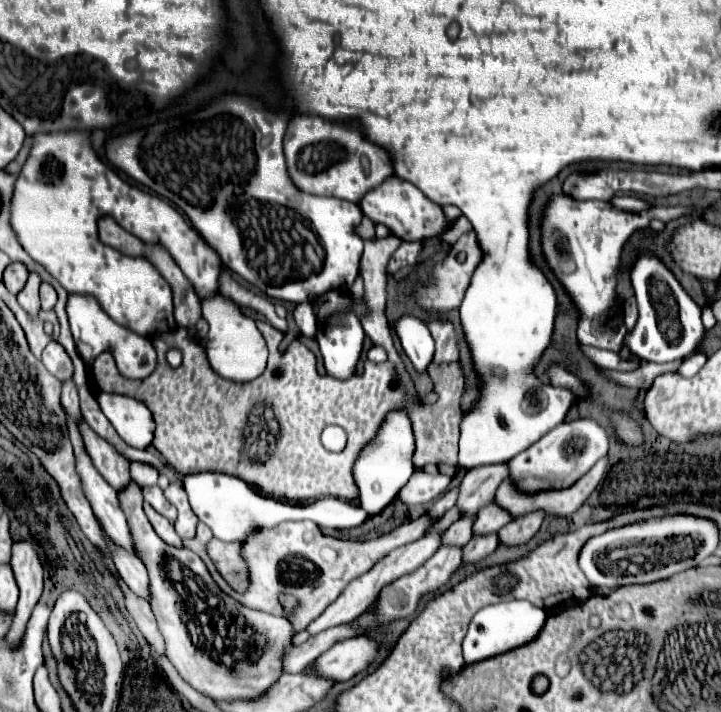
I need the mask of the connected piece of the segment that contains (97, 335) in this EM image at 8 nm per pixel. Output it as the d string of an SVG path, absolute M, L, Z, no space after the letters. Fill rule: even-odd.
M69 293L69 297L67 297L67 315L69 315L69 325L71 325L71 333L75 337L75 343L91 347L91 359L95 359L101 351L111 349L113 357L117 361L117 369L123 377L143 379L143 377L153 373L153 369L155 369L155 349L153 349L151 341L147 337L137 335L135 331L115 323L101 309L101 305L97 303L95 297Z

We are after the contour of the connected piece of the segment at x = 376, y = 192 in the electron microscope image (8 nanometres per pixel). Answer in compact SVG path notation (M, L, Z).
M389 177L385 179L379 187L371 189L359 203L361 211L375 223L385 225L391 235L399 237L401 241L425 241L443 235L451 223L445 219L443 207L429 201L413 183L403 181L399 177Z

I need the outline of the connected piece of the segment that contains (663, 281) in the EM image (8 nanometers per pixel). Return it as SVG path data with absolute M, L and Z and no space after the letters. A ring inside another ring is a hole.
M645 251L637 257L631 267L631 285L639 305L639 321L635 329L627 333L625 347L639 359L653 363L669 363L697 351L705 331L701 323L701 307L685 293L671 269L667 269L655 253Z

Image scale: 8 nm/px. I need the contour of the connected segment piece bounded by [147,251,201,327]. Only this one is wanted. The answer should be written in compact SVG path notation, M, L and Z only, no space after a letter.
M151 251L147 257L155 263L159 273L171 285L173 301L175 301L175 321L181 327L193 327L201 319L201 305L193 285L165 251L159 251L159 253Z

